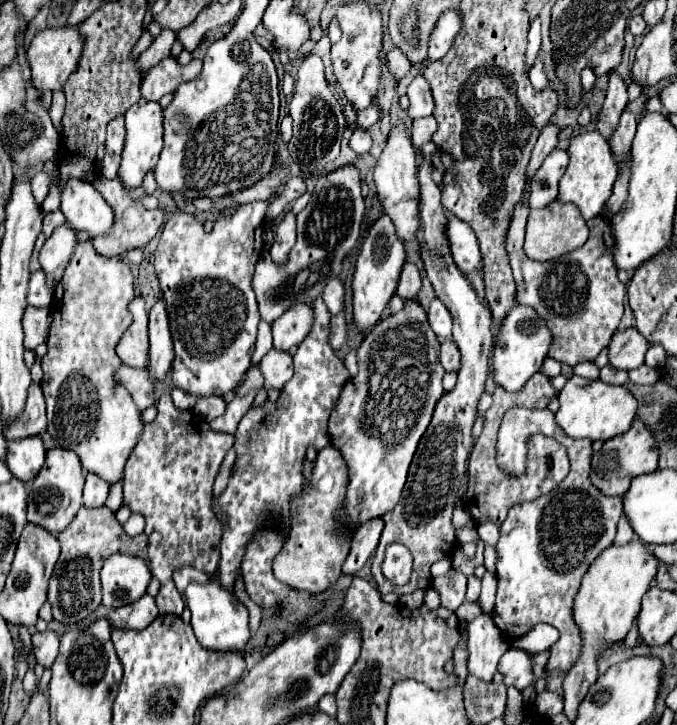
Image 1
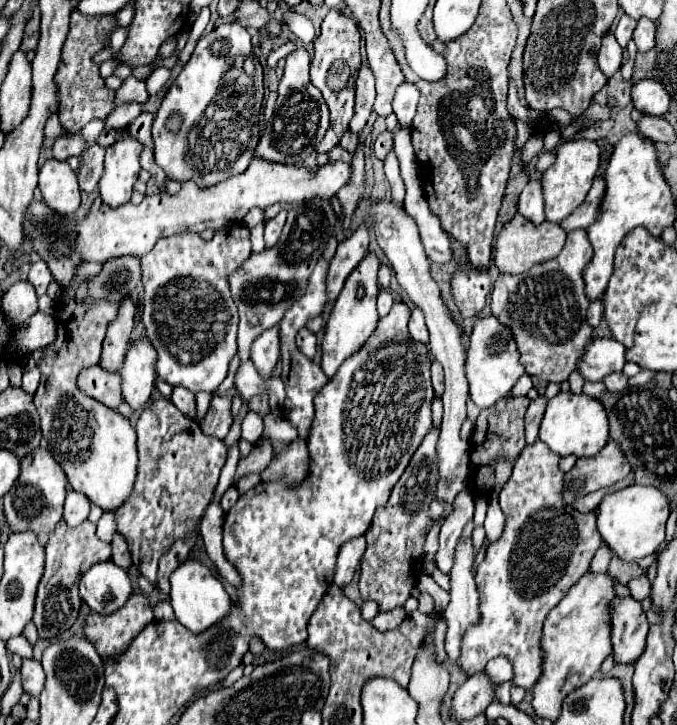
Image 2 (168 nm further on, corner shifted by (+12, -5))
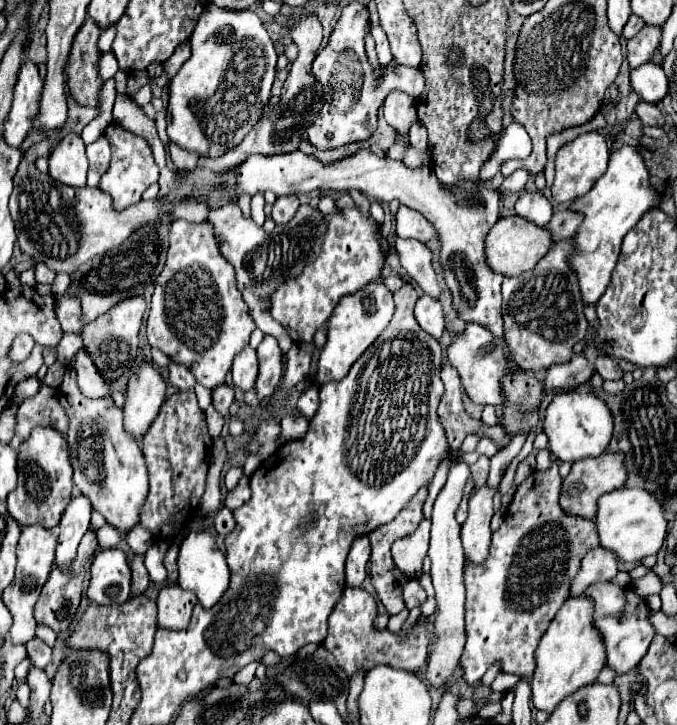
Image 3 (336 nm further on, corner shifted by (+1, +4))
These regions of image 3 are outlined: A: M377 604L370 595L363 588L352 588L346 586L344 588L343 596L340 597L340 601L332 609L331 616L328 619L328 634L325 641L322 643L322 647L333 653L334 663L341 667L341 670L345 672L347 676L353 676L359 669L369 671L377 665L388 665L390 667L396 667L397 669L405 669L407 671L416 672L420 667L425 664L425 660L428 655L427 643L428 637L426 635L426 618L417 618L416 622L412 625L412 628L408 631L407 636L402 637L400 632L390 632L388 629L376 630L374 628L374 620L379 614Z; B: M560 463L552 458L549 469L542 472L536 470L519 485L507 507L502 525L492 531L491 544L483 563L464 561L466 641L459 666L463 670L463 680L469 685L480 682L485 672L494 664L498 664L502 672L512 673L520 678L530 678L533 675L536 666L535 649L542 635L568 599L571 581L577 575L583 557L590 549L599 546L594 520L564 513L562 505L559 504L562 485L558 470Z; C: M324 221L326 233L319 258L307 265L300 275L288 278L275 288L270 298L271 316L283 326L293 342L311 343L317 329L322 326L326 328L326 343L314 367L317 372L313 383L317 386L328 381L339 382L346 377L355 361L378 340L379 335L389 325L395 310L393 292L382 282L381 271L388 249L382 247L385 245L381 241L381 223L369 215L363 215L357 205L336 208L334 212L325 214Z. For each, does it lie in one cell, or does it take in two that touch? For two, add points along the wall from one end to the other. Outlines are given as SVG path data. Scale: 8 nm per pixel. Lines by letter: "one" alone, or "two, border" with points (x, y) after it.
A: one
B: one
C: two, border (381, 280), (369, 282), (359, 290), (345, 295), (332, 310), (325, 326)

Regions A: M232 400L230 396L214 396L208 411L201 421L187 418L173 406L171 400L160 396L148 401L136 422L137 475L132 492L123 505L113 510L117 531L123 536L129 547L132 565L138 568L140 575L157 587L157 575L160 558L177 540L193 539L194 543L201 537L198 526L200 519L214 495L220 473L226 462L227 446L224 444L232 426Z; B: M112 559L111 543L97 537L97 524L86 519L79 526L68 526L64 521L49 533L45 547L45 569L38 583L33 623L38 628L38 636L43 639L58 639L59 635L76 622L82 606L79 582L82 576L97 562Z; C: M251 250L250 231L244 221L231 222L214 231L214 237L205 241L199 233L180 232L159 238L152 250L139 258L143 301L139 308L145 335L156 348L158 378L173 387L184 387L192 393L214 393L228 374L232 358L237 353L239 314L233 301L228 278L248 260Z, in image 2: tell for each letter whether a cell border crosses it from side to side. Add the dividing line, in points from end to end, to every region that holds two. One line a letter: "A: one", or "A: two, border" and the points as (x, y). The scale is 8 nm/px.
A: two, border (199, 421), (200, 428), (205, 433), (222, 440)
B: one
C: one

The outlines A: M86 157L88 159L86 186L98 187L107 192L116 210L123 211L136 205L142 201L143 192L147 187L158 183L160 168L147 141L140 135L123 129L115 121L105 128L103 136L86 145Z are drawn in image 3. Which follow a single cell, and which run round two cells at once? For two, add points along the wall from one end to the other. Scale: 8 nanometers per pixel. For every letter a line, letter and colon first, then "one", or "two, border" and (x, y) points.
A: two, border (104, 135), (108, 141), (111, 154), (110, 161), (97, 183), (98, 186)

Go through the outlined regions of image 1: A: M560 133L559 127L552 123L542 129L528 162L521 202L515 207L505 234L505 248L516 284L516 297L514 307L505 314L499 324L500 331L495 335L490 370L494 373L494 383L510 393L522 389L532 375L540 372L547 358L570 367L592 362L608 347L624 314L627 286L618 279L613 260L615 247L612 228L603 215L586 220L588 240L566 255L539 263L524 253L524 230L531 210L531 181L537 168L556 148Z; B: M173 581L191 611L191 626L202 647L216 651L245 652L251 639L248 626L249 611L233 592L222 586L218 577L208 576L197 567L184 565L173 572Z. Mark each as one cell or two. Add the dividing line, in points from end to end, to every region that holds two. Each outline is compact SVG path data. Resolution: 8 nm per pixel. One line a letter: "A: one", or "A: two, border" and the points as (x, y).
A: two, border (514, 303), (529, 307), (544, 322), (551, 337), (547, 357)
B: two, border (212, 577), (204, 583), (192, 581), (183, 590), (183, 594)

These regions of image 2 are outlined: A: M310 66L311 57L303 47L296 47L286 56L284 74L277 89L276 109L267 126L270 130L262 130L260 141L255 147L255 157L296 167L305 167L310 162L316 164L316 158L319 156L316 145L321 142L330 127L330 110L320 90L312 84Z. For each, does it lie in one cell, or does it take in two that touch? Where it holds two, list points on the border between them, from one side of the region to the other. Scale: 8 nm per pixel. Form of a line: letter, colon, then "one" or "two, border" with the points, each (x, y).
A: one

